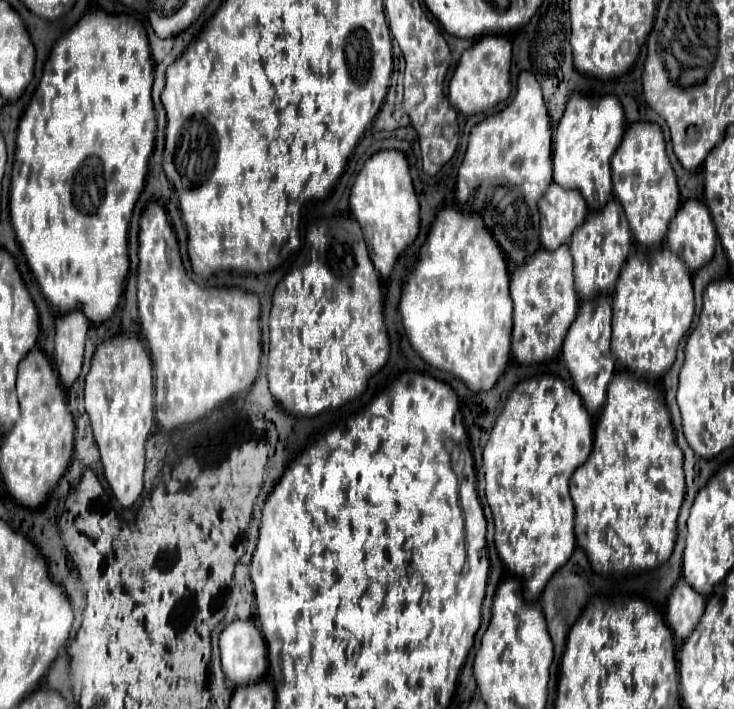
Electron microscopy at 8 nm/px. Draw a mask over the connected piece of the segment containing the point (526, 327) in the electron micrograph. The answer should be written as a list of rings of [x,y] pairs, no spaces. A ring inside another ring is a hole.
[[[562,244],[558,250],[550,252],[538,248],[526,264],[518,264],[510,272],[510,298],[514,302],[514,330],[512,330],[512,356],[520,364],[544,362],[562,350],[562,340],[574,316],[578,312],[578,294],[574,290],[572,276],[572,256],[570,248]]]

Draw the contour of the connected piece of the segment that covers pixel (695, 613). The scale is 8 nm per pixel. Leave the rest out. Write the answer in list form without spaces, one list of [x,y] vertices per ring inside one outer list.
[[[678,580],[668,596],[666,604],[666,622],[676,634],[676,638],[686,640],[690,632],[696,628],[706,606],[706,598],[698,596],[686,580]]]

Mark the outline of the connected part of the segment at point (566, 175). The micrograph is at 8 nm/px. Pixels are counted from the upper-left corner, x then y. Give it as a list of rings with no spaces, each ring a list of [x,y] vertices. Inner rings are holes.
[[[572,92],[566,112],[554,130],[554,180],[562,188],[576,188],[582,192],[590,210],[600,210],[612,196],[610,158],[616,152],[624,134],[624,112],[616,96],[590,98],[582,92]]]

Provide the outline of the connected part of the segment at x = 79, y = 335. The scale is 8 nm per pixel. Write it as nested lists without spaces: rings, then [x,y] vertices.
[[[68,312],[66,316],[56,318],[54,360],[64,386],[70,386],[82,370],[86,332],[88,320],[82,312]]]

